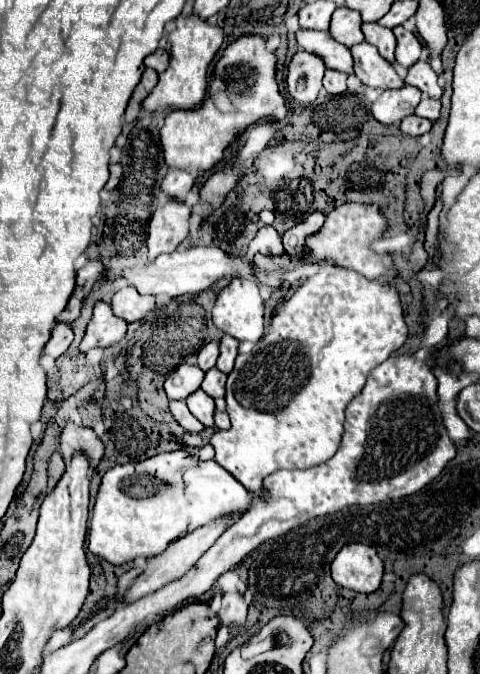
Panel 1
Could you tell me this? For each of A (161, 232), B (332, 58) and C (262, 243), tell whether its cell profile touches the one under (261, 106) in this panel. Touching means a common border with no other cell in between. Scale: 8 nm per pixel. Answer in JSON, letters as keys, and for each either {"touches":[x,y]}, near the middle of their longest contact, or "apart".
{"A":{"touches":[176,198]},"B":"apart","C":"apart"}

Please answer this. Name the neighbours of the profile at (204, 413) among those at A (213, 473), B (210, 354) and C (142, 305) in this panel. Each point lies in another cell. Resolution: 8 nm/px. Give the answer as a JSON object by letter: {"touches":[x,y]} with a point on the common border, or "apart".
{"A":"apart","B":"apart","C":"apart"}

